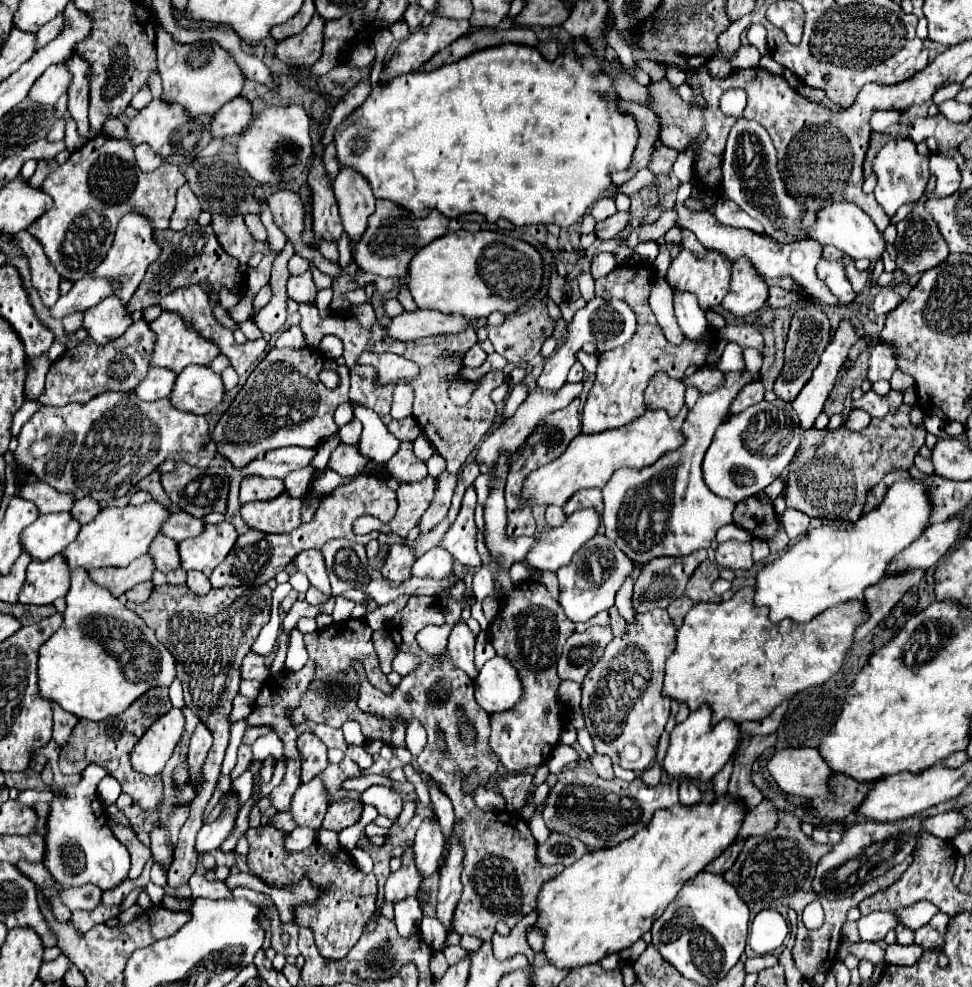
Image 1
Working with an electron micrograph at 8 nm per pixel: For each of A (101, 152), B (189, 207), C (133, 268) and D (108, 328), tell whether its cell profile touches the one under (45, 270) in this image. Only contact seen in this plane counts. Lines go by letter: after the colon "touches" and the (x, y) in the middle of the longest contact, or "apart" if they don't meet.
A: touches (44, 253)
B: apart
C: apart
D: apart

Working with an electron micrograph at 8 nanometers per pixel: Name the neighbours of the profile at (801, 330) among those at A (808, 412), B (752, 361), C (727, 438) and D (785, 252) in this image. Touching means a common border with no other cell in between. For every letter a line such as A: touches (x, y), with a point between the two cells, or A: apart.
A: touches (813, 370)
B: apart
C: touches (784, 400)
D: touches (812, 299)

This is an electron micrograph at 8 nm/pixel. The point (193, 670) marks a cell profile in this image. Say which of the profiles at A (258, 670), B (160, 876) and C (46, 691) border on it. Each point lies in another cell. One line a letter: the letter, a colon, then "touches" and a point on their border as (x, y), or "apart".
A: touches (240, 665)
B: touches (167, 875)
C: touches (154, 636)

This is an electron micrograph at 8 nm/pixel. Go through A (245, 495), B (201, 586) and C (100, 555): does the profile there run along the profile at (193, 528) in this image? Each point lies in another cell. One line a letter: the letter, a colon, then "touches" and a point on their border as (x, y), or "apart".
A: apart
B: apart
C: touches (163, 523)

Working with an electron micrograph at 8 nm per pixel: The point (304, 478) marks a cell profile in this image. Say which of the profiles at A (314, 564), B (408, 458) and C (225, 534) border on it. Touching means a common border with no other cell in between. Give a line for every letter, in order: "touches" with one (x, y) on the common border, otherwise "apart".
A: apart
B: apart
C: apart

